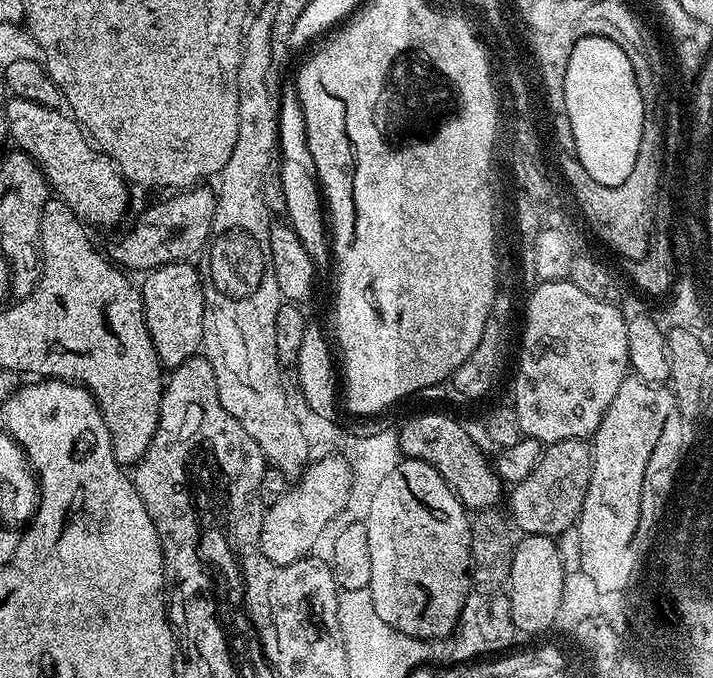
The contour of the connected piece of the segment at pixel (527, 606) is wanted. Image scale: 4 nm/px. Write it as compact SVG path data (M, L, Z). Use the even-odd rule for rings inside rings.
M521 535L512 550L512 569L508 575L506 595L517 633L544 632L553 627L563 598L566 573L558 554L556 540L550 536Z

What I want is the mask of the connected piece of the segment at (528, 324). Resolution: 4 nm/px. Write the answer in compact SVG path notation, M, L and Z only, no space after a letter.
M567 278L541 280L535 286L524 312L524 341L520 344L510 407L516 411L521 437L545 446L563 440L588 440L595 437L614 394L618 394L618 386L630 372L624 316L613 301L590 298Z

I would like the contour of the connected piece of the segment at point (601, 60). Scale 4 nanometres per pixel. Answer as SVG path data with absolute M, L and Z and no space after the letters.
M583 38L574 46L570 53L568 64L568 112L570 114L570 126L573 128L573 138L576 143L576 157L586 173L594 181L606 186L607 182L613 180L624 180L624 164L631 163L632 140L641 140L643 132L643 100L637 95L635 72L628 60L628 52L620 48L615 39L612 38Z

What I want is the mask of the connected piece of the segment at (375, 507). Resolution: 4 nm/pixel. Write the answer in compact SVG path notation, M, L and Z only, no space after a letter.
M401 459L398 466L394 466L394 470L390 470L390 474L386 474L385 480L378 486L378 490L374 490L374 494L366 501L368 513L362 516L362 523L366 526L366 538L370 542L370 582L367 589L372 594L374 602L374 610L378 614L378 618L382 618L382 622L386 622L391 628L397 628L402 634L407 636L416 636L420 640L439 641L441 638L451 637L460 619L460 612L463 610L470 594L470 561L472 558L472 530L470 527L470 516L452 487L442 478L442 474L438 474L438 470L434 470L426 462L421 460Z

